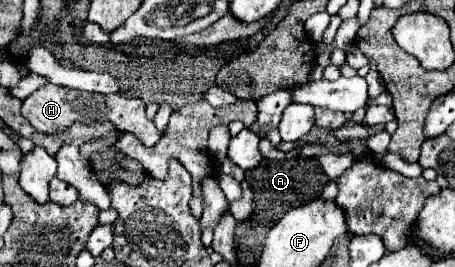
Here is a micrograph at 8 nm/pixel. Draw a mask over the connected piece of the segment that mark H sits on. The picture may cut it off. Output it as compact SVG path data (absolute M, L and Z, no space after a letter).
M47 83L45 87L37 89L33 95L29 95L23 101L21 113L37 131L45 131L45 133L59 133L71 123L83 121L83 123L113 123L121 133L135 133L141 139L141 143L147 147L153 147L165 135L165 131L159 131L155 123L145 115L145 103L141 99L121 97L119 93L103 95L103 93L89 93L89 91L67 89L61 85Z

